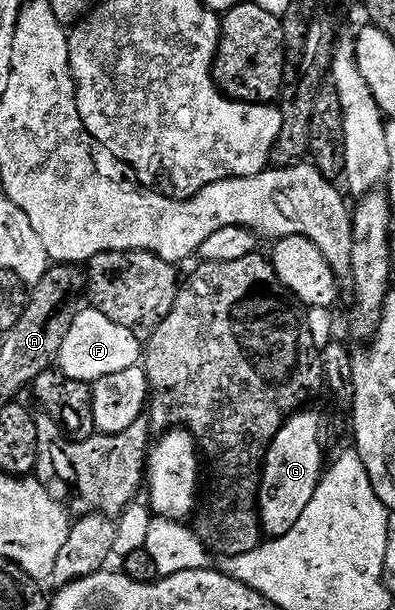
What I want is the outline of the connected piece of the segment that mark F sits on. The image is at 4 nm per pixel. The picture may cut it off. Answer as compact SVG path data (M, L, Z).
M91 308L81 309L78 316L74 316L74 324L70 324L70 333L67 334L65 342L62 344L62 352L58 359L58 369L70 380L78 380L94 384L106 376L114 376L114 372L126 372L126 368L134 368L142 358L141 339L122 324L114 324L110 316L102 316L102 312Z

